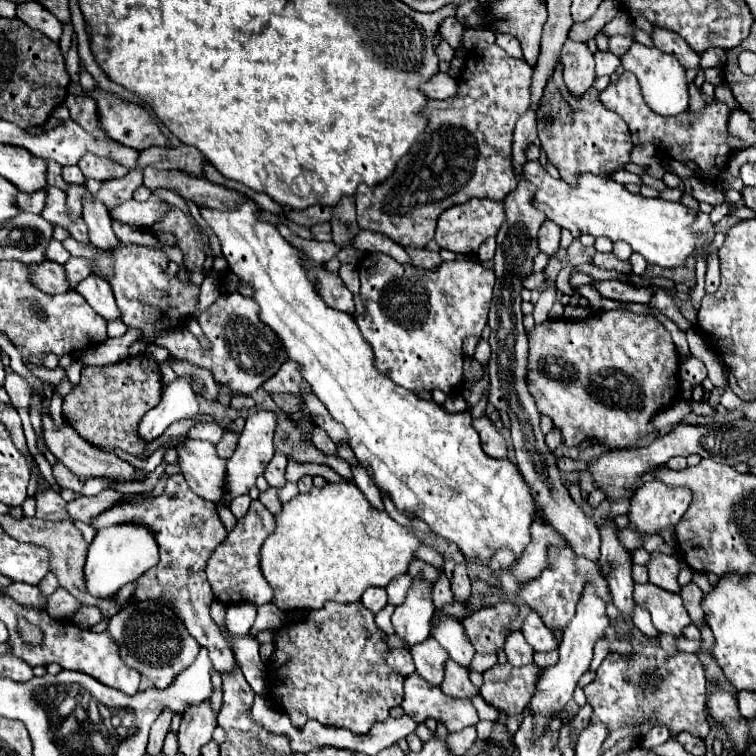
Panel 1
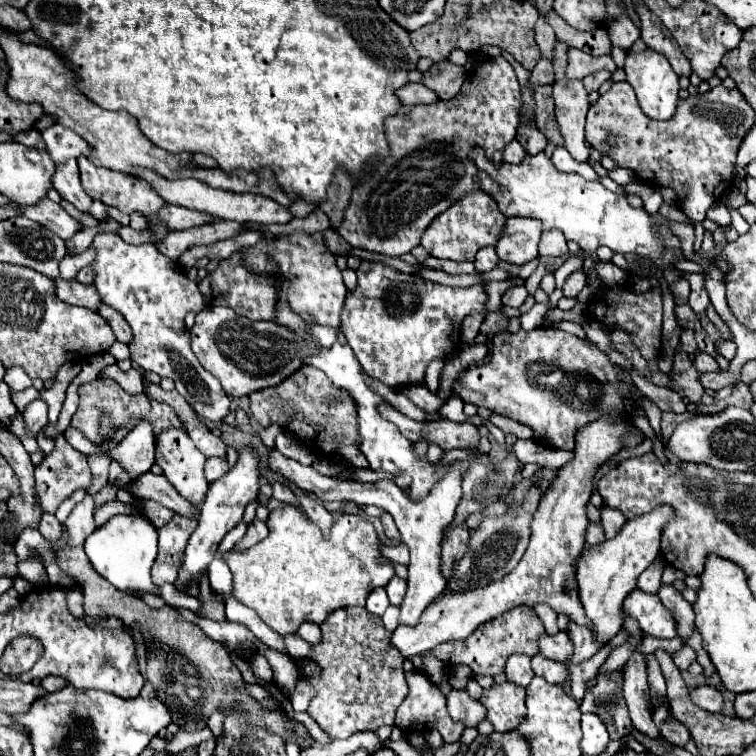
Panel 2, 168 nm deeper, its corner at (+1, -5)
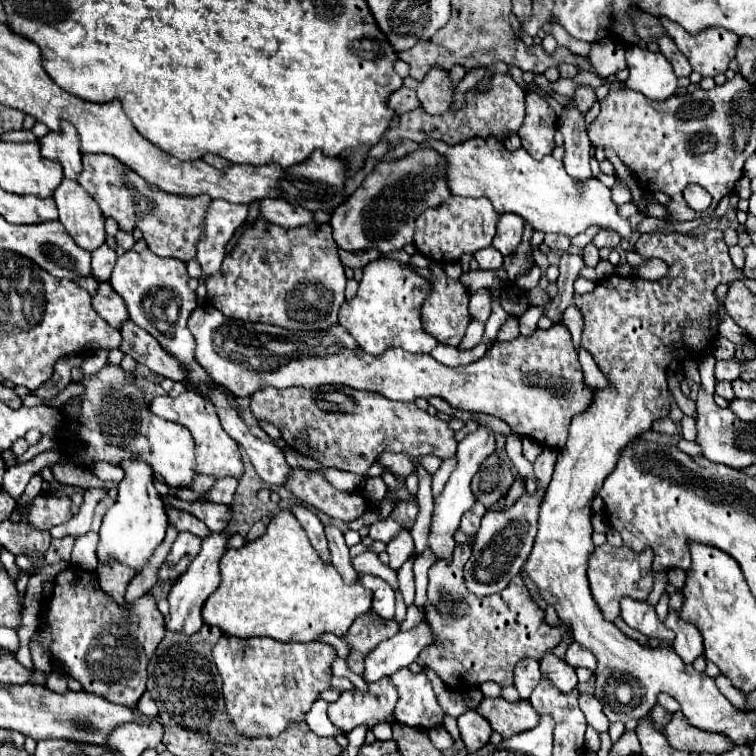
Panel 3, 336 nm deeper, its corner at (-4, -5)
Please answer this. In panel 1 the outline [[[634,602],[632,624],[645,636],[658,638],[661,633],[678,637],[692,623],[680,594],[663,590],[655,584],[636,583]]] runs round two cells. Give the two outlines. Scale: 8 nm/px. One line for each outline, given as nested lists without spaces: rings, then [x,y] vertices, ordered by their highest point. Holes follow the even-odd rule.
[[[636,583],[634,602],[650,612],[651,621],[661,634],[681,636],[682,630],[692,623],[680,594],[663,590],[655,584]]]
[[[635,604],[632,609],[632,624],[635,624],[639,631],[644,632],[645,636],[658,638],[660,635],[651,621],[650,612],[639,604]]]

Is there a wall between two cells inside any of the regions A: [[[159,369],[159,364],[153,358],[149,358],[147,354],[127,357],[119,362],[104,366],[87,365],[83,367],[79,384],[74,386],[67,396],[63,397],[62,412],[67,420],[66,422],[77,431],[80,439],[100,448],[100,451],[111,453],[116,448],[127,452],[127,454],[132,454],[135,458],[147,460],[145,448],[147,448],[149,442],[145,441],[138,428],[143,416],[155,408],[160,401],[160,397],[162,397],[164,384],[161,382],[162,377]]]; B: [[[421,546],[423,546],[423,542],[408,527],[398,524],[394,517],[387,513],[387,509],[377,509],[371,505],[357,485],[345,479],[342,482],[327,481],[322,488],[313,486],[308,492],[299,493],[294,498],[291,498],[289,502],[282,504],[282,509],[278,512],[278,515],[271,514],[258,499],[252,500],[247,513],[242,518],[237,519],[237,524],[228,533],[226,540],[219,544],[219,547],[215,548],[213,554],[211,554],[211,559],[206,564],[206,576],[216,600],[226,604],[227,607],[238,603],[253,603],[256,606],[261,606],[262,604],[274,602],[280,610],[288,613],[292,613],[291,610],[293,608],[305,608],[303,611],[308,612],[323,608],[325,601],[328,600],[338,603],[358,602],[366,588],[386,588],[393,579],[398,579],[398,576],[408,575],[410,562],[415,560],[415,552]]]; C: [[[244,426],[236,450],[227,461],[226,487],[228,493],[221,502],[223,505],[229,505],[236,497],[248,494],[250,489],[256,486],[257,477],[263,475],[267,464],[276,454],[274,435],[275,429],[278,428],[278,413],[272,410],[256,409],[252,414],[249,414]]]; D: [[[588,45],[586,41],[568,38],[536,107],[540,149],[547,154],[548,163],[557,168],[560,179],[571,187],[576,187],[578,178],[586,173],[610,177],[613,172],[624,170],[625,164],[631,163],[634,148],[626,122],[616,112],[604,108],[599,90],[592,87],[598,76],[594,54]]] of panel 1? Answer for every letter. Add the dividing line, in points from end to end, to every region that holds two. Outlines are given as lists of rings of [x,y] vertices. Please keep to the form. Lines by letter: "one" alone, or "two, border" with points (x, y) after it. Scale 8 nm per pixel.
A: one
B: two, border (276, 515), (274, 530), (262, 543), (259, 557), (262, 576), (273, 589), (274, 601)
C: one
D: two, border (560, 61), (564, 84), (573, 94), (580, 95), (586, 89), (592, 87)

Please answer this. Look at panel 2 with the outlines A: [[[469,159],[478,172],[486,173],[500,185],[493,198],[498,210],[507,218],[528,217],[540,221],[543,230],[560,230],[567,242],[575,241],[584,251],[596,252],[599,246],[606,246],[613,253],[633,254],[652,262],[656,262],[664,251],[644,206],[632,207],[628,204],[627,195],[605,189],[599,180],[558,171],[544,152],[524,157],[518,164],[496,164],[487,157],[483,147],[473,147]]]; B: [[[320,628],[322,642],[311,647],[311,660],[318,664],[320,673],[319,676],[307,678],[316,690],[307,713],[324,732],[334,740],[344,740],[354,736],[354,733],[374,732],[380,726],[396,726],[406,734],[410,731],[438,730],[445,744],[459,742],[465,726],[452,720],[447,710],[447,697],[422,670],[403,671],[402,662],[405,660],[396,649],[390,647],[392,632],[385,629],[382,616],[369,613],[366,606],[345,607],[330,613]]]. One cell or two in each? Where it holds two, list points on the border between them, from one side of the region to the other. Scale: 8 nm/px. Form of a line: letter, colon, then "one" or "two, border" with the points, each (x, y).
A: one
B: two, border (405, 672), (406, 693), (395, 708), (395, 725)

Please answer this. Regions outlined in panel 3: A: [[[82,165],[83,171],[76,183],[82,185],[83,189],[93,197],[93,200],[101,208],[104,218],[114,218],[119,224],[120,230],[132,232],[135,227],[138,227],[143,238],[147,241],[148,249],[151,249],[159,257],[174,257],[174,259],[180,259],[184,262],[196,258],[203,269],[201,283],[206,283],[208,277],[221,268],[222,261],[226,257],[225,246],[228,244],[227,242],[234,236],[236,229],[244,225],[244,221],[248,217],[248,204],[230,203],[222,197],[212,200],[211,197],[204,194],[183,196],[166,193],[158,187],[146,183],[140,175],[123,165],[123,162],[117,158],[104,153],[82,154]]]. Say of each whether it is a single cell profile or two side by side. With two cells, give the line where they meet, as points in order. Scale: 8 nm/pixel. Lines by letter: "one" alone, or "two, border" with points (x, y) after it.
A: two, border (211, 199), (204, 212), (202, 234), (195, 246), (195, 257)

